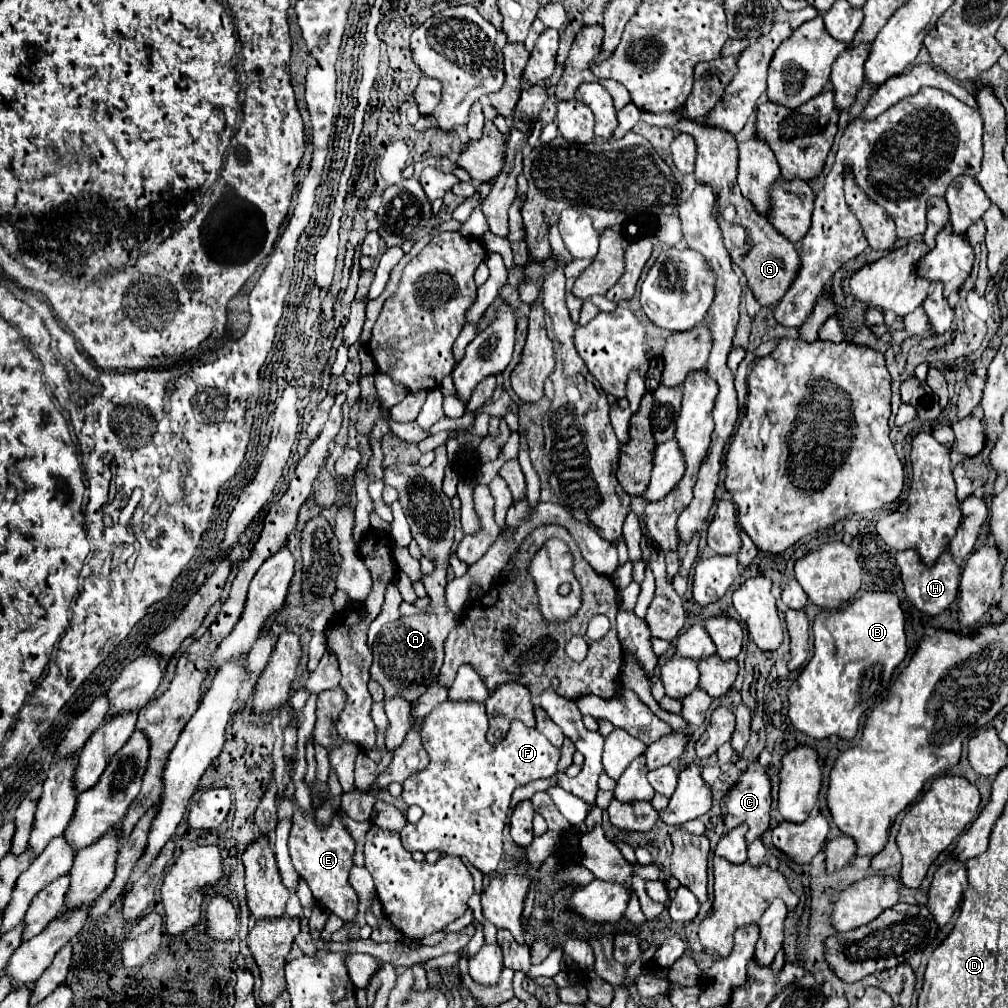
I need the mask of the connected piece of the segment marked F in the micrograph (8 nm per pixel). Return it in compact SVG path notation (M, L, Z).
M444 700L440 702L424 722L420 724L420 740L424 750L428 752L428 766L402 782L402 800L408 805L418 805L424 814L416 824L406 824L400 830L402 846L408 852L430 852L438 850L440 854L460 856L468 860L474 868L484 874L492 874L498 868L502 858L502 830L510 806L510 796L518 786L524 786L538 778L550 778L556 772L558 750L536 730L524 726L520 720L512 720L510 730L498 744L490 744L486 740L489 728L486 708L476 700Z

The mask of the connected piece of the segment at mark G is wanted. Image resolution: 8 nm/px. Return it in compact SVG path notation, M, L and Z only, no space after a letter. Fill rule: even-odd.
M682 118L676 128L696 140L696 184L708 184L716 194L714 218L720 224L732 262L744 272L756 302L760 302L760 306L776 306L776 300L780 300L780 296L788 290L788 284L792 284L800 258L796 256L794 244L784 240L784 236L780 236L772 224L756 212L752 202L740 194L736 184L736 138L728 136L728 132L716 132L716 128L700 128L698 122L688 118ZM746 228L752 228L752 236Z

